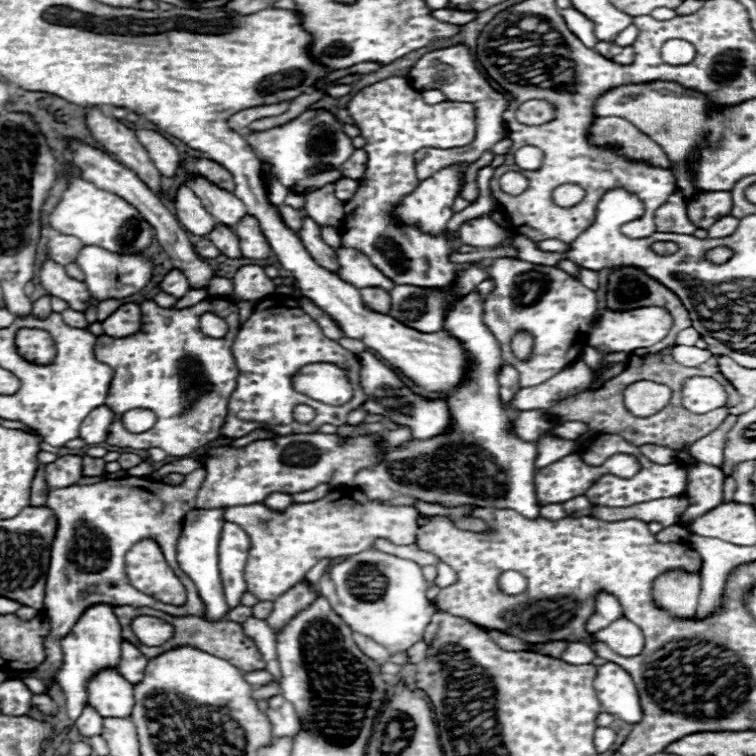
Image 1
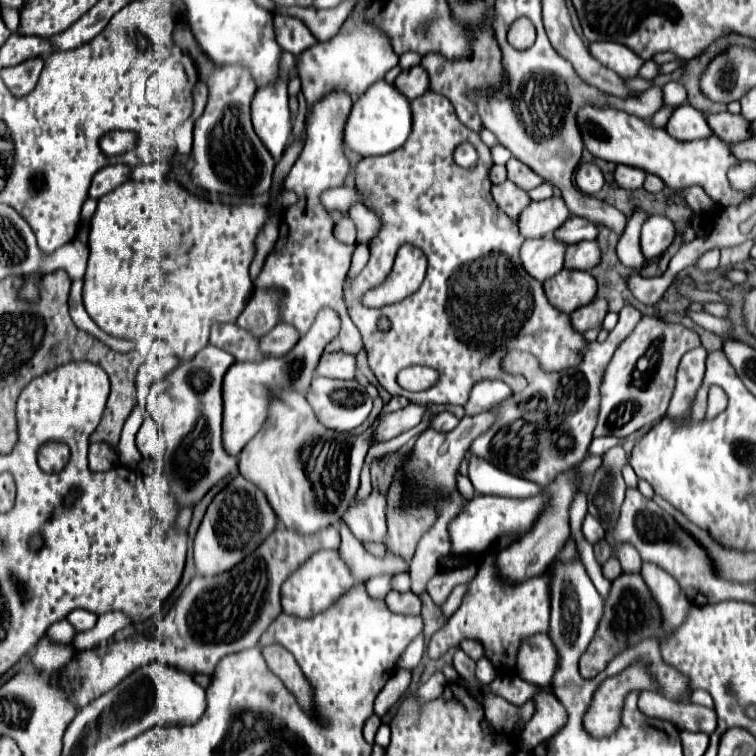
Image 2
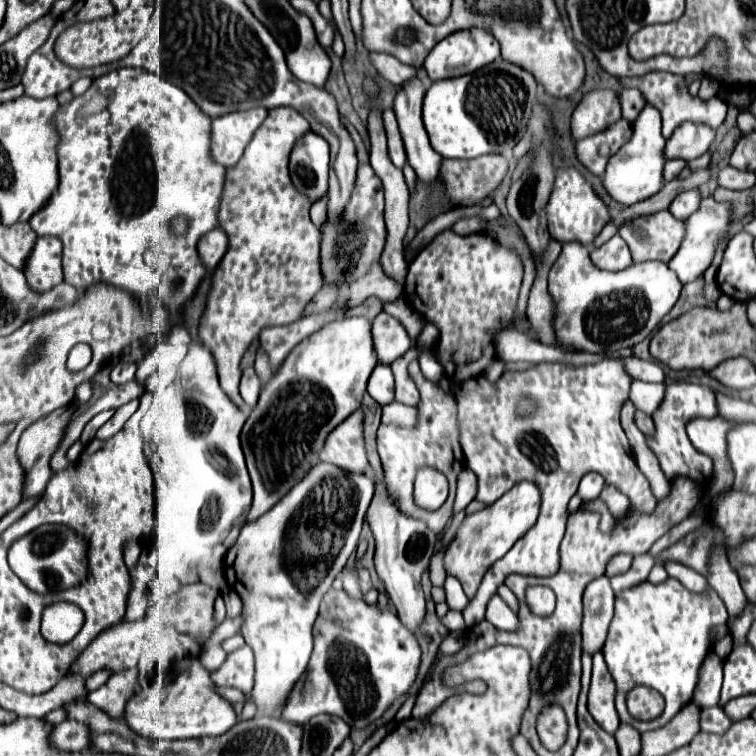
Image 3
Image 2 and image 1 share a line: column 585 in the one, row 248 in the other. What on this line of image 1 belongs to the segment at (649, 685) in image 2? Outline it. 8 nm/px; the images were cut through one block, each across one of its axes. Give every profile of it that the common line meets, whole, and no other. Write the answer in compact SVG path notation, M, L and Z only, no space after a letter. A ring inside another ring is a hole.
M726 247L714 248L707 252L706 258L710 258L712 262L726 262L732 257L732 250Z

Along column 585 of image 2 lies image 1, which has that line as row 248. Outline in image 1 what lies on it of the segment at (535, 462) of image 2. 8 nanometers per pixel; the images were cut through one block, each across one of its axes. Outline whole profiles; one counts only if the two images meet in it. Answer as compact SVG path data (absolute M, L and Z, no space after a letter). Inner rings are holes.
M386 78L382 82L376 82L364 90L360 90L348 104L348 112L354 120L354 126L360 130L360 136L366 140L366 154L368 154L368 166L364 176L360 178L360 186L354 192L350 200L344 202L344 220L340 224L340 238L342 246L354 248L364 252L370 262L380 268L382 274L386 274L394 284L408 284L418 288L450 288L458 276L458 264L450 262L450 256L456 252L456 234L442 232L440 236L430 236L426 232L420 232L416 226L404 226L394 220L394 210L398 204L416 190L420 184L416 180L414 170L414 152L420 148L460 148L468 146L476 138L476 114L474 106L468 102L440 102L440 104L426 104L422 100L422 94L412 88L408 78Z

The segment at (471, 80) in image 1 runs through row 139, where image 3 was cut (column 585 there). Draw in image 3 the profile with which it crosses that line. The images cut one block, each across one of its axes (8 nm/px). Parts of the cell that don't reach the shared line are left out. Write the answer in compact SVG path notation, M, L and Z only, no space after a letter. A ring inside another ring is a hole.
M590 472L582 478L580 482L580 488L578 488L578 496L584 500L584 502L592 502L596 498L600 498L600 492L604 488L604 478L598 476L596 472Z

